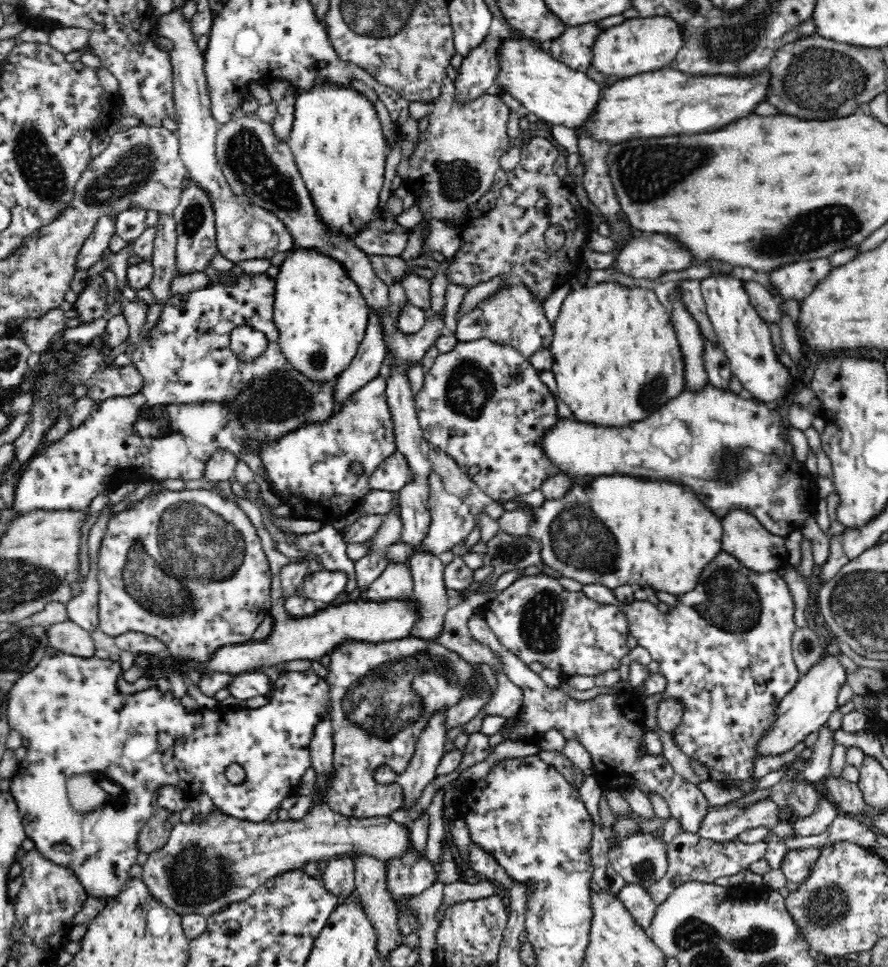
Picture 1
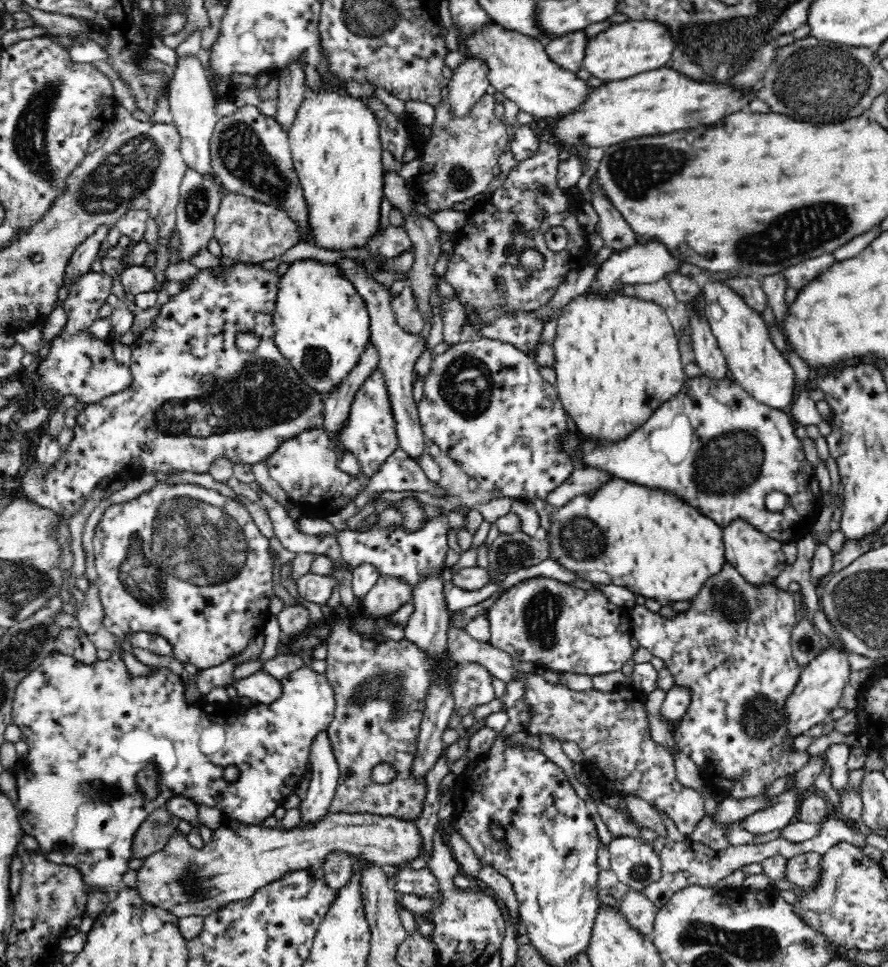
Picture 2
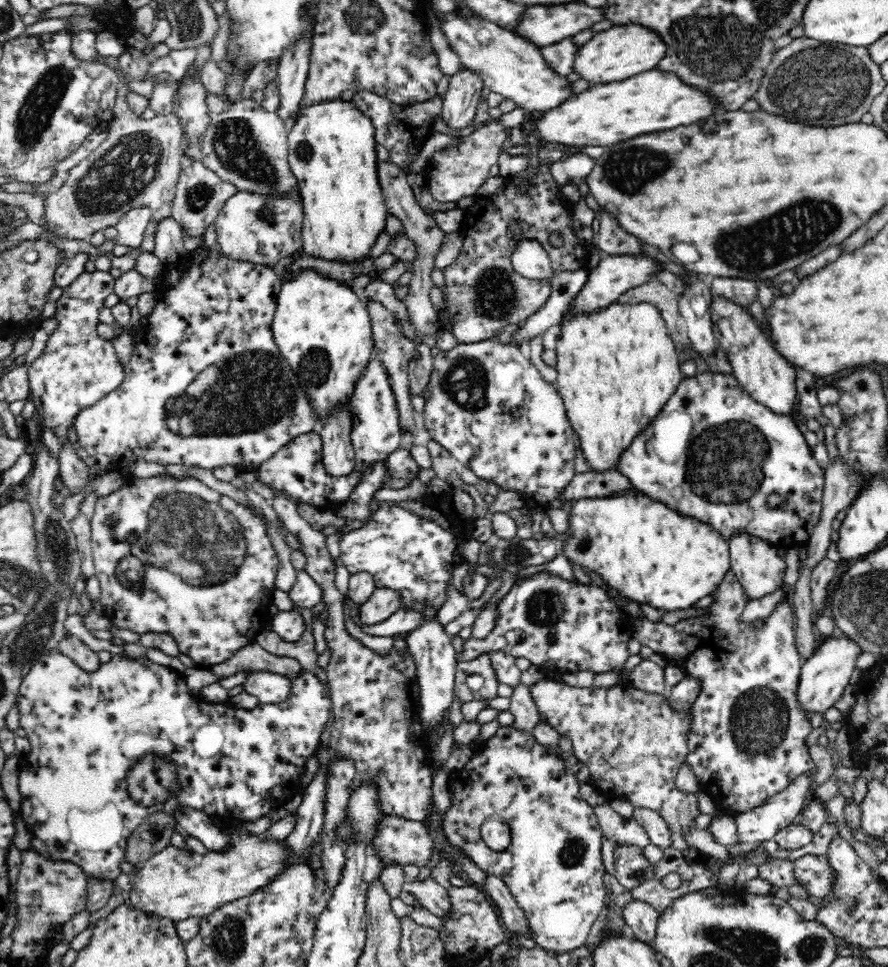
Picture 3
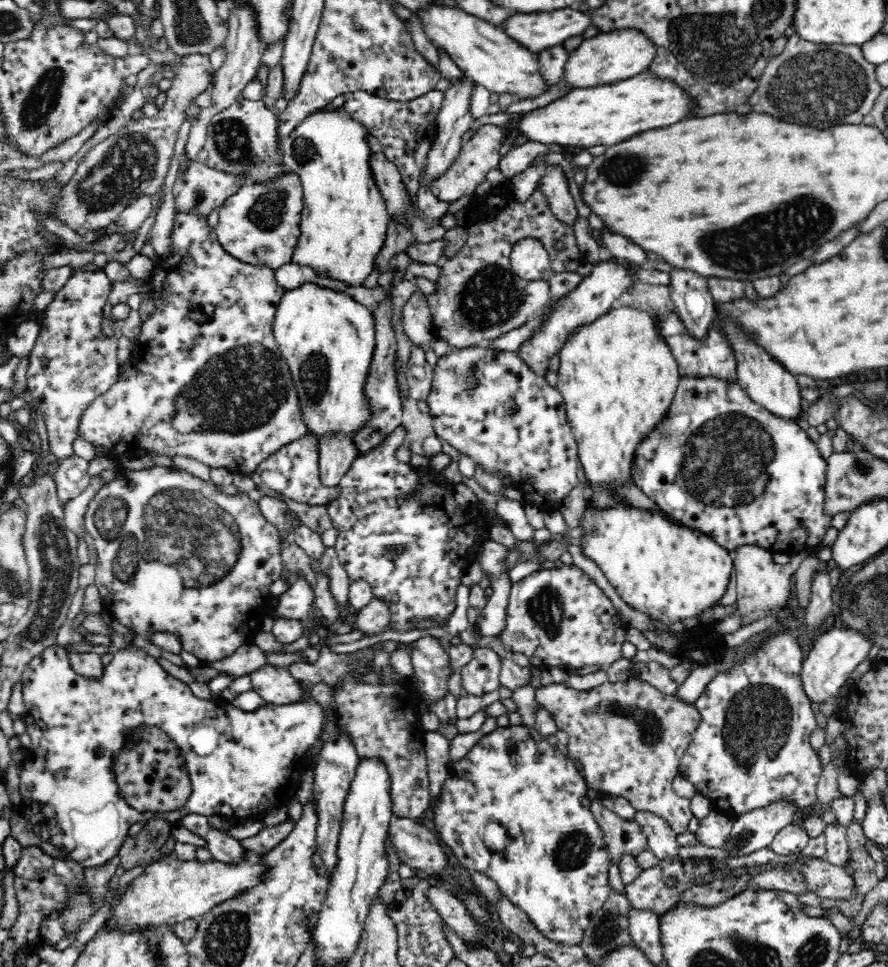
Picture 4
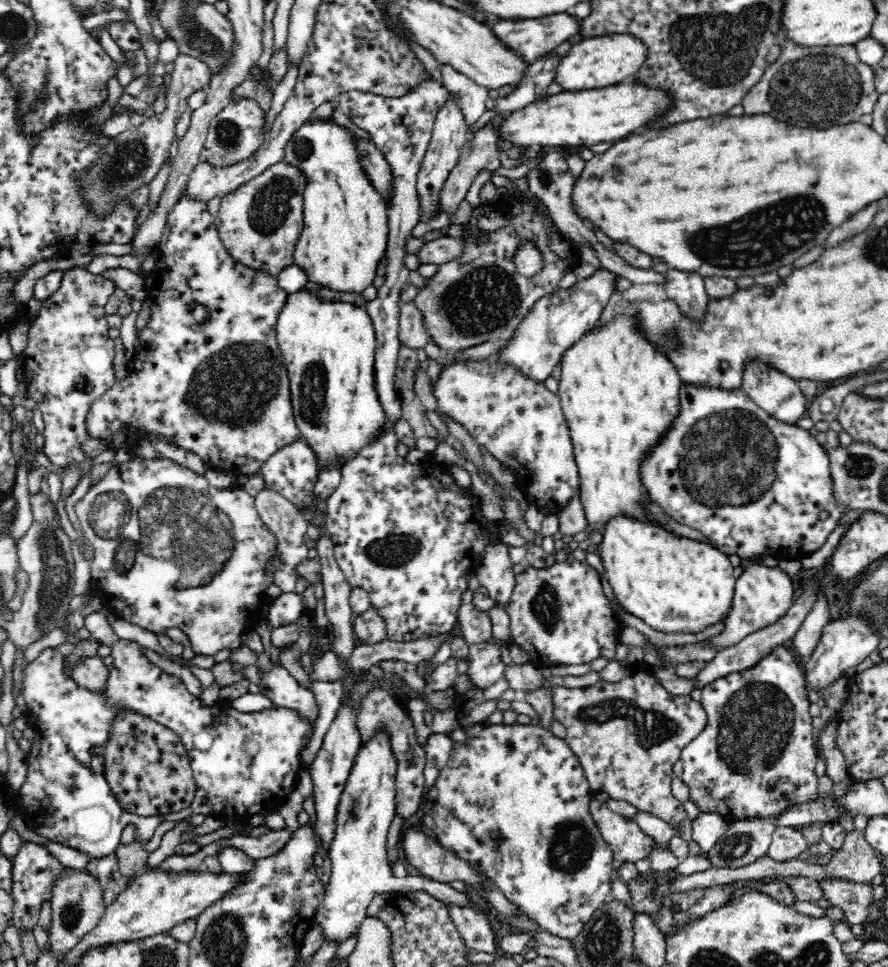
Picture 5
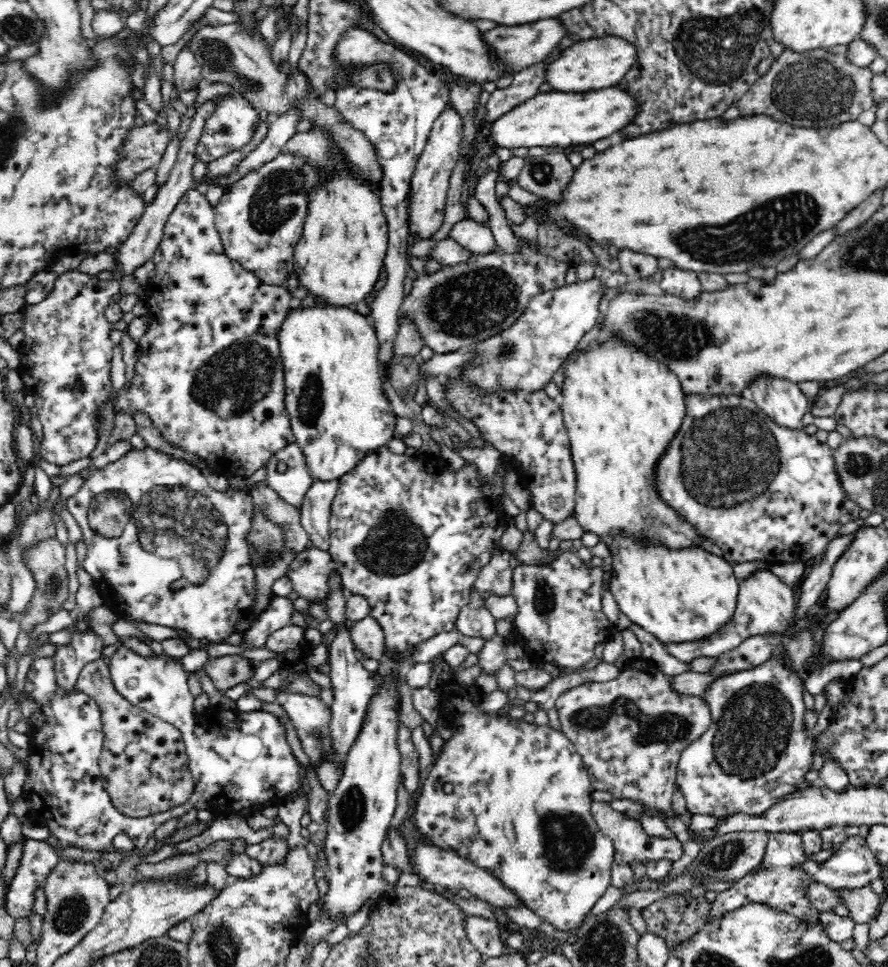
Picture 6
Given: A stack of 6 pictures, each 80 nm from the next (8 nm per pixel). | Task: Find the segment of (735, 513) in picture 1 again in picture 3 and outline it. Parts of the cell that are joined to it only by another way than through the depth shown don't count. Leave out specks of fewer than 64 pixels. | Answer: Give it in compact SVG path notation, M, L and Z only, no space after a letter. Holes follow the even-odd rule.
M746 533L734 535L729 540L731 558L731 571L742 585L742 593L746 595L746 602L760 599L767 594L772 594L784 588L784 574L786 574L786 562L778 556L777 549L766 540L758 537L750 537Z

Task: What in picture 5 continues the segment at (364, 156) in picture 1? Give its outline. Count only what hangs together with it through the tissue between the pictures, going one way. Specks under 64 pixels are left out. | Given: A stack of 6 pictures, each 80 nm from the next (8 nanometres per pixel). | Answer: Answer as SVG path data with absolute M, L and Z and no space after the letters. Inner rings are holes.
M330 118L321 121L312 121L311 123L304 123L288 141L285 148L285 160L286 162L298 167L300 171L306 173L306 190L304 190L304 216L303 216L303 230L296 244L294 250L295 265L300 266L300 269L306 273L306 280L314 282L319 288L327 288L334 292L348 292L361 294L363 290L366 290L368 286L379 283L376 270L378 264L385 257L387 249L387 241L389 236L389 220L387 212L387 202L376 190L375 186L370 183L370 180L366 177L361 163L358 160L358 149L356 145L352 145L351 133L346 128L340 127L335 124Z

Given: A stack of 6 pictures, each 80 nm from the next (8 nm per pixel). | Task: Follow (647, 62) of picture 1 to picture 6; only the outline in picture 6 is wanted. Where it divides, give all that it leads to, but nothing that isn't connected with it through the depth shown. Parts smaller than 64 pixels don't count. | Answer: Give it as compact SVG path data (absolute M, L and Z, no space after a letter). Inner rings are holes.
M615 36L586 39L574 42L561 51L558 59L546 66L544 83L548 84L551 90L561 93L582 93L614 87L634 62L636 62L636 47L626 39Z

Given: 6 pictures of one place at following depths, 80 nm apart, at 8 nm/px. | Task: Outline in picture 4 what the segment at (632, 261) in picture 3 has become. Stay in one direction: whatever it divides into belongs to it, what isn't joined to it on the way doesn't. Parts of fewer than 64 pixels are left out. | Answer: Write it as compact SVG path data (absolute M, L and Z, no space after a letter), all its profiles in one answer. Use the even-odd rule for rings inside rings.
M599 261L592 272L583 277L582 282L576 286L572 292L565 294L558 301L552 300L542 312L542 324L536 332L532 332L530 338L526 338L520 348L516 350L516 355L520 357L534 371L536 375L544 377L550 368L550 359L559 354L561 346L580 327L594 322L600 316L607 314L614 301L617 301L622 292L633 284L632 277L628 269L620 261Z

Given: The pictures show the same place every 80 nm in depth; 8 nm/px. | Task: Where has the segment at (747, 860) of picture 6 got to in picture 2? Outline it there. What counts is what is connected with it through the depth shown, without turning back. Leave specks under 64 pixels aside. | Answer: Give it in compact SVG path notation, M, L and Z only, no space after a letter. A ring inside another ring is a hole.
M811 757L809 763L793 776L786 790L770 800L770 806L756 810L739 820L742 829L756 836L789 826L794 822L803 796L813 789L813 783L820 772L822 772L822 761Z

